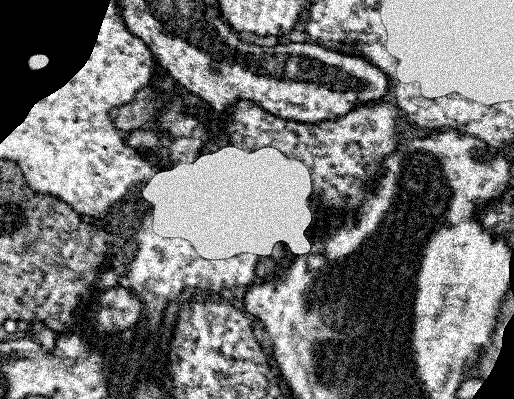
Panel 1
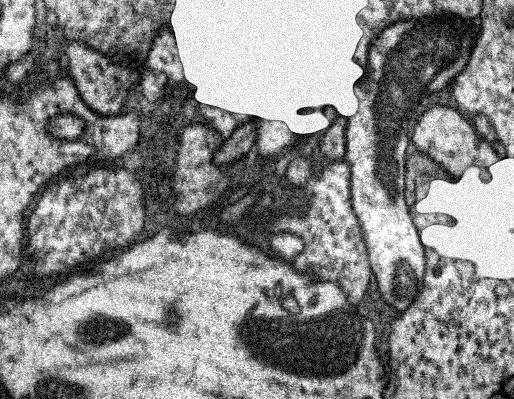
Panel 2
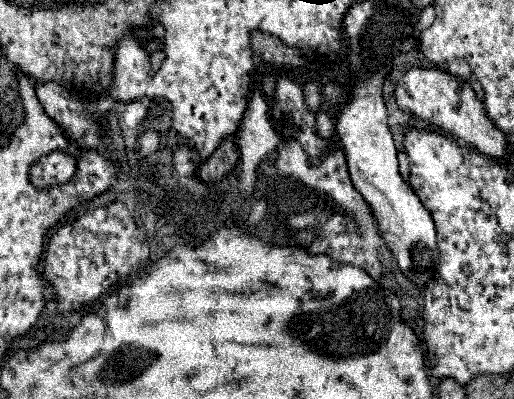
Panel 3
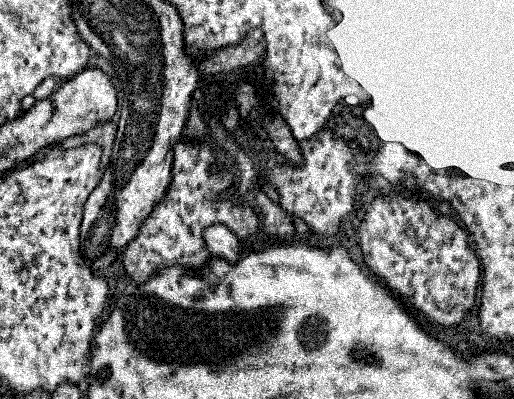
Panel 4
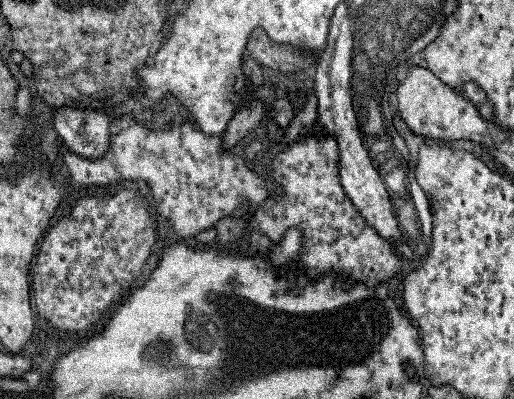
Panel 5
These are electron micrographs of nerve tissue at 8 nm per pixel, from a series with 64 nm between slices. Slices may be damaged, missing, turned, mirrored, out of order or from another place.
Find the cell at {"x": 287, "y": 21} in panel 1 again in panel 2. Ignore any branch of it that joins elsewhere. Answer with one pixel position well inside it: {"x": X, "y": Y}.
{"x": 451, "y": 139}

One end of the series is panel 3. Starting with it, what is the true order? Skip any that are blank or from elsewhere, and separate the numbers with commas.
3, 2, 4, 5, 1

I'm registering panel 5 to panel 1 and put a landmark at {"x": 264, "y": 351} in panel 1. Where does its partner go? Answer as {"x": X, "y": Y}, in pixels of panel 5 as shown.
{"x": 131, "y": 284}

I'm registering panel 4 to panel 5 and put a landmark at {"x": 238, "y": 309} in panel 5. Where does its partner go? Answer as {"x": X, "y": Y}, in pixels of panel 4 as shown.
{"x": 275, "y": 309}

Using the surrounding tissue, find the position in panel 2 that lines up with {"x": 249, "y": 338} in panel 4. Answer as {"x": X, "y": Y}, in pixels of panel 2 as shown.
{"x": 234, "y": 336}

